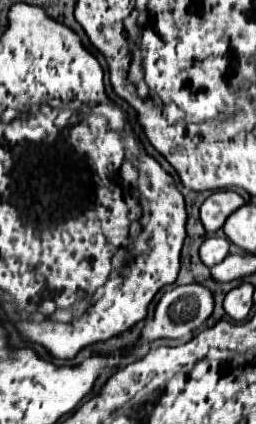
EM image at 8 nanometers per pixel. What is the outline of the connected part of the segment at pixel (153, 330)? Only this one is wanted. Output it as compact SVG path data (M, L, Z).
M188 284L188 286L174 286L168 292L164 292L164 296L160 298L160 302L156 304L154 310L154 320L144 326L140 340L142 342L154 342L158 338L190 338L192 332L204 324L204 320L212 314L214 310L214 300L212 300L212 292L200 284Z

